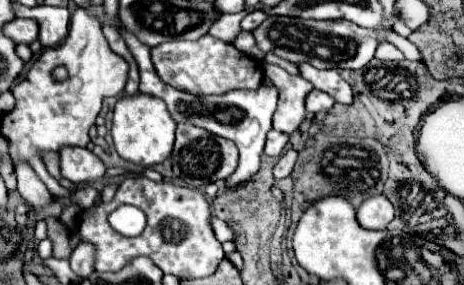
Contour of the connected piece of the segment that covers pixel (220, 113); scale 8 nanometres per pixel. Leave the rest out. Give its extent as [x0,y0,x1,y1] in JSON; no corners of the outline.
[112,18,278,188]

